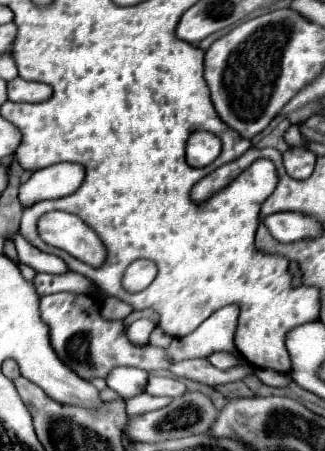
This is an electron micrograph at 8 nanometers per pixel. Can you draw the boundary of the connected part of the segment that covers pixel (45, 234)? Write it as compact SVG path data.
M48 212L38 220L38 232L46 244L66 250L88 266L102 266L106 260L102 240L78 216L68 212Z

